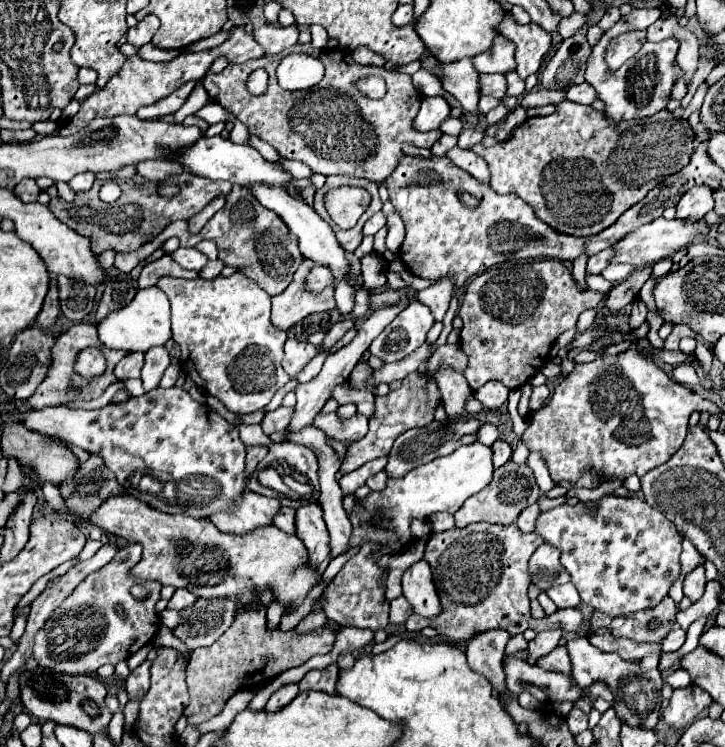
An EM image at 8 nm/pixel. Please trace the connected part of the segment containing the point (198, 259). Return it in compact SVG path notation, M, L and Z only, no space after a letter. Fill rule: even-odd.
M179 247L177 251L171 253L171 257L185 269L193 269L193 271L201 271L205 265L207 265L207 255L203 255L201 251L197 249L183 249Z

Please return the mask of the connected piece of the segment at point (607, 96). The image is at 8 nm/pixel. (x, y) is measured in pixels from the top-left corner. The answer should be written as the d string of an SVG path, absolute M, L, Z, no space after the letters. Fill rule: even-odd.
M633 9L629 15L621 17L621 21L611 27L609 31L603 33L603 37L597 41L597 45L593 47L591 57L587 59L587 71L585 71L585 81L591 83L599 95L599 99L605 101L605 115L613 121L621 121L621 119L639 119L639 117L649 117L655 115L657 111L665 109L671 87L675 83L675 79L681 75L679 67L675 65L675 55L679 49L679 41L677 39L665 39L659 43L649 43L645 41L643 47L639 49L637 55L633 55L619 71L609 73L605 69L605 61L603 61L603 51L605 45L609 43L609 39L625 33L625 31L639 31L649 27L651 23L655 23L661 17L659 9Z

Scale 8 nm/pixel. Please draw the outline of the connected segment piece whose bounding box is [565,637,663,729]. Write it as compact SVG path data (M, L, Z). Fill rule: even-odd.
M585 637L571 639L571 641L567 641L565 647L569 651L573 677L579 683L579 687L587 687L593 681L605 681L613 689L615 697L619 699L613 705L613 709L617 711L619 719L625 719L629 725L645 725L647 729L653 729L659 723L661 685L663 685L659 669L643 671L643 669L639 669L639 663L623 661L623 659L619 659L619 655L599 651Z

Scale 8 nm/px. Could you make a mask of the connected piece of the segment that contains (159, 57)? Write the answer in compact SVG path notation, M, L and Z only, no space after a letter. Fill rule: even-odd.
M147 43L147 45L139 47L137 55L139 55L141 59L145 59L145 61L159 61L159 63L165 63L165 61L175 59L175 57L179 55L179 51L163 51L163 49L155 47L153 43Z

